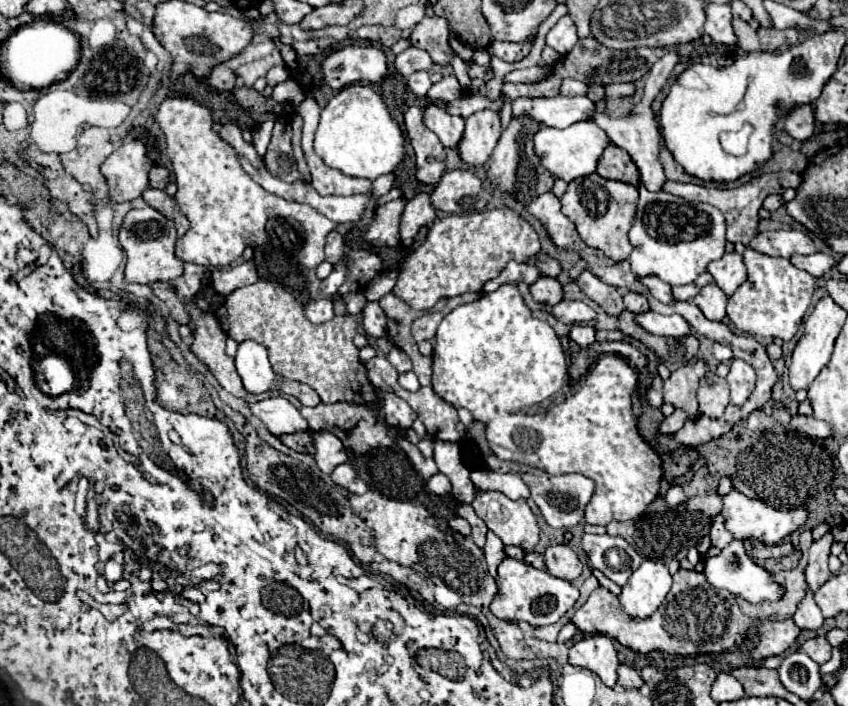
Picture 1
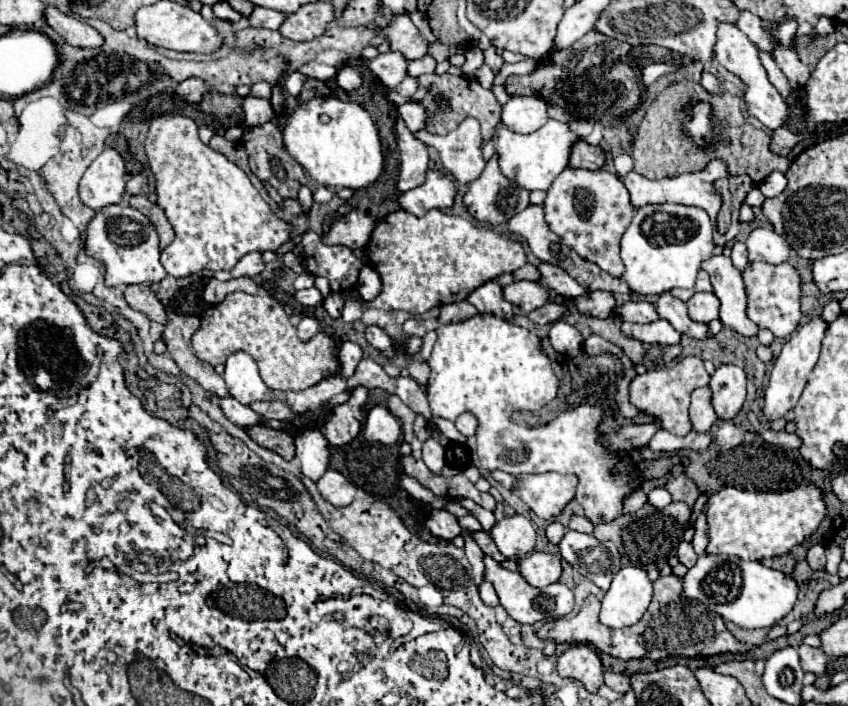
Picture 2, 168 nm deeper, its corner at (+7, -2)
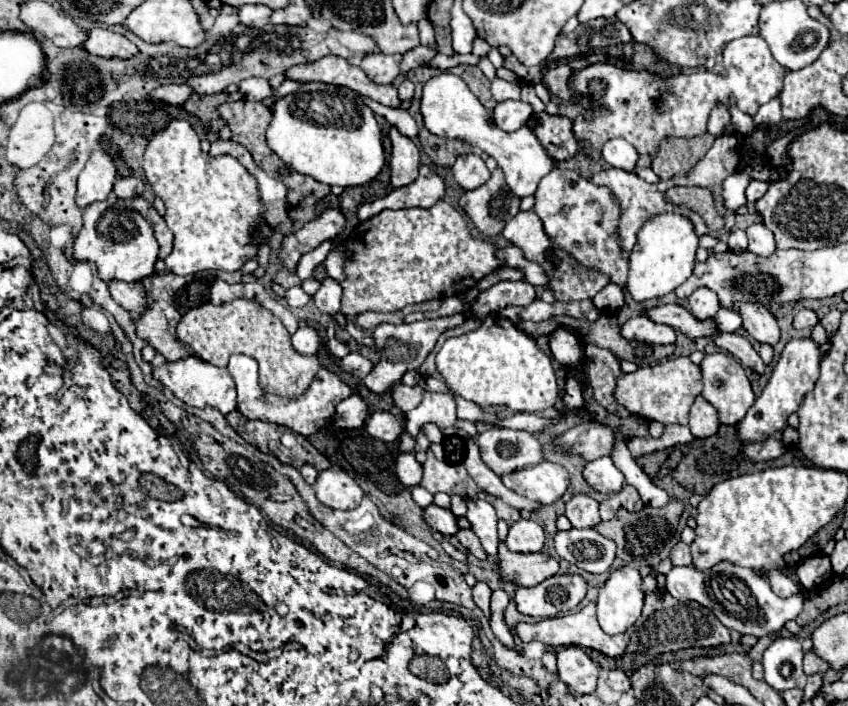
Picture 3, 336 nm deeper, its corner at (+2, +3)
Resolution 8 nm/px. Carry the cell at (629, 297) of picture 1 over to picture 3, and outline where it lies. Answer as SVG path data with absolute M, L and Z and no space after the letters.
M659 305L649 311L649 319L655 323L671 325L673 329L681 331L683 335L695 339L695 337L713 337L717 333L717 321L705 319L699 321L691 315L687 307L681 305Z

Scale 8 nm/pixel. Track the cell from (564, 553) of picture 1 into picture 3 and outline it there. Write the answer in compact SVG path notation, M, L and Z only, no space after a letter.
M499 543L499 575L519 587L535 587L541 581L557 575L559 563L543 553L511 553L505 543Z

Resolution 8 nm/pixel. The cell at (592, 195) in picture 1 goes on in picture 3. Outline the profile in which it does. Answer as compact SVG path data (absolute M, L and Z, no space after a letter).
M553 169L539 181L533 211L543 221L547 237L567 251L583 269L605 273L611 283L625 287L629 263L619 257L619 243L615 237L619 205L615 197L611 197L609 189L591 185L587 177L581 177L575 171Z

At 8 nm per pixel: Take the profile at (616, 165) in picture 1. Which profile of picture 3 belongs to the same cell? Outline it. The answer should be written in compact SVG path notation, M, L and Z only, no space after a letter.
M541 113L539 117L543 119L543 123L533 127L533 133L537 135L545 151L557 161L573 157L577 153L577 141L571 133L571 119L549 113Z

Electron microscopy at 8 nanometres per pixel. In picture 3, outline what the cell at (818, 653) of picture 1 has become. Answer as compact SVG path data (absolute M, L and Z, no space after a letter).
M813 651L805 655L805 659L803 659L803 671L805 671L807 675L813 675L813 673L825 673L827 669L829 669L829 665L827 665L823 659L819 659Z

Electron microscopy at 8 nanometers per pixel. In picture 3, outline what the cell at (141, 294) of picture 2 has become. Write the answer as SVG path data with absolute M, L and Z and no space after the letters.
M109 281L107 287L109 287L113 301L119 303L129 313L143 313L143 309L147 307L147 299L145 299L147 295L145 295L141 281L133 281L133 283Z

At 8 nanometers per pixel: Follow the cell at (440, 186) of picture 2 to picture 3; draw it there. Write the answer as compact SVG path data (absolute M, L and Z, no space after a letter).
M429 167L419 169L419 177L405 187L393 189L389 195L375 199L373 203L363 203L357 207L359 221L381 213L383 209L405 209L405 207L431 207L445 195L443 179Z

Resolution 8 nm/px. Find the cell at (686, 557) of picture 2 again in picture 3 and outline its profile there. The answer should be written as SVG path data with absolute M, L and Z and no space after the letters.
M675 543L671 547L671 555L669 555L671 563L677 567L677 565L689 565L691 563L691 555L689 555L689 547L685 543Z

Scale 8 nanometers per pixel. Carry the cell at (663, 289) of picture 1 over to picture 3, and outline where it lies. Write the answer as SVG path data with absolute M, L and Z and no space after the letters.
M717 333L713 337L713 341L715 341L717 347L721 347L721 349L729 351L731 355L735 355L753 373L757 373L757 375L765 373L767 365L761 361L759 353L751 347L751 343L745 337L741 337L739 333Z

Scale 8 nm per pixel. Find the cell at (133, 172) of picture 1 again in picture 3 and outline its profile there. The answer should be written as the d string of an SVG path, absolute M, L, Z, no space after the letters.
M95 149L79 173L77 179L77 197L79 207L87 207L93 201L105 201L113 191L115 183L115 165L103 149Z

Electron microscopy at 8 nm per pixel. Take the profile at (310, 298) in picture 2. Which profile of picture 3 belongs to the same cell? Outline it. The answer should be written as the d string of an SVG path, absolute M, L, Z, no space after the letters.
M301 287L287 289L287 293L285 293L285 301L287 301L289 307L303 307L303 305L307 305L309 299L311 299L311 297L309 297Z

